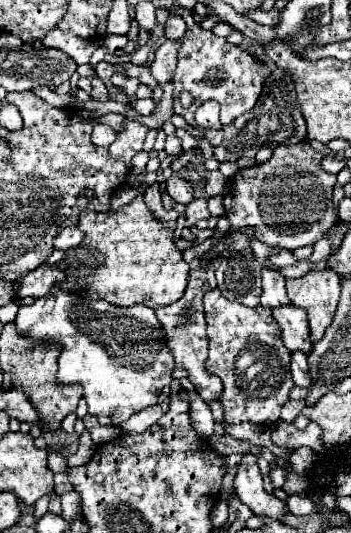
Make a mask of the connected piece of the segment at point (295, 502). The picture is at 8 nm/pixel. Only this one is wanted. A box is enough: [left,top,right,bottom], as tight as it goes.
[288,494,314,516]

